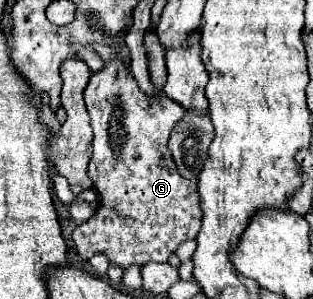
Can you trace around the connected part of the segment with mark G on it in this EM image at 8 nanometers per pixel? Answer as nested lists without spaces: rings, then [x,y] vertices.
[[[122,35],[110,37],[108,45],[116,51],[116,59],[106,61],[100,71],[92,73],[90,83],[84,91],[90,123],[94,127],[94,155],[88,167],[88,175],[94,183],[94,189],[100,193],[102,203],[88,221],[74,229],[72,239],[82,259],[90,259],[96,253],[104,253],[112,263],[120,265],[122,269],[126,269],[128,265],[142,267],[148,261],[166,263],[180,243],[194,239],[198,235],[202,221],[198,185],[196,181],[186,179],[178,173],[166,147],[170,129],[186,115],[186,111],[176,101],[168,101],[168,97],[152,97],[138,87],[130,67],[124,63],[130,51]]]

